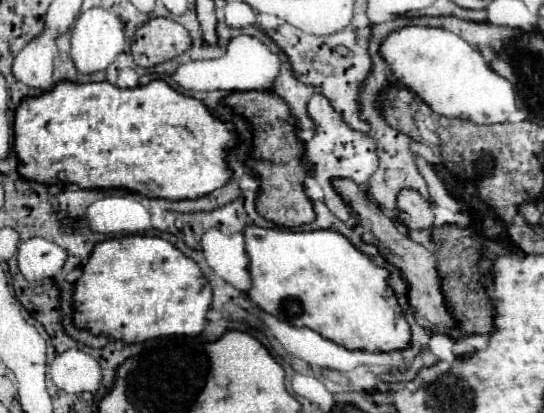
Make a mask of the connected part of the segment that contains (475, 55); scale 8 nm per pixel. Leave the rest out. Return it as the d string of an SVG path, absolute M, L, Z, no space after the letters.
M416 25L404 27L384 39L380 53L392 67L394 77L416 91L438 115L472 123L502 123L518 109L514 85L492 71L482 53L452 31Z

